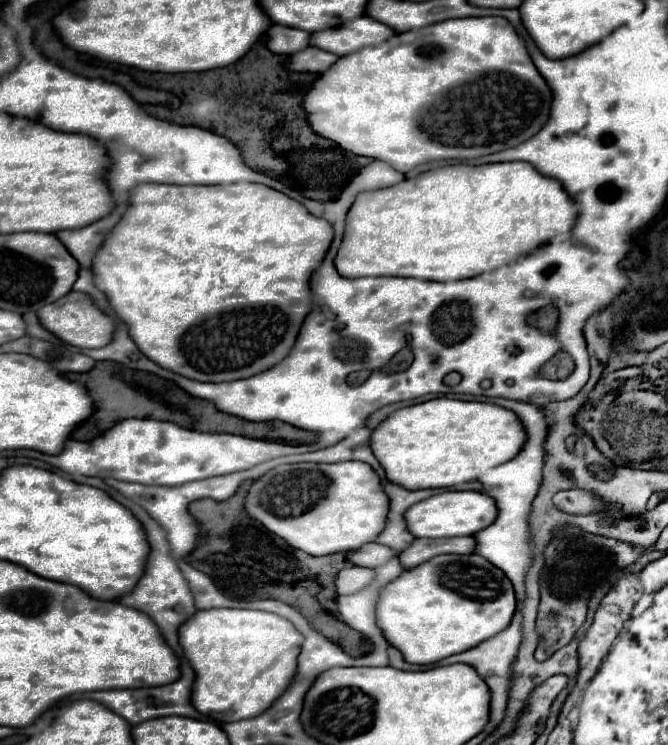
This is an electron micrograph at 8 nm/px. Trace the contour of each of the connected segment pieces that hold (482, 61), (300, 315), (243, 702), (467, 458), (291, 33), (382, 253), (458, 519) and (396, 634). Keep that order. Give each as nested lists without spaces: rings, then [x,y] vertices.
[[[483,16],[483,18],[455,18],[455,20],[437,22],[437,24],[419,28],[419,30],[411,30],[407,34],[397,34],[397,36],[389,38],[387,42],[381,42],[379,46],[365,48],[365,50],[353,52],[349,56],[341,56],[339,62],[335,62],[331,66],[331,70],[323,72],[321,78],[313,84],[313,88],[305,96],[303,106],[307,110],[307,118],[311,122],[311,128],[317,134],[327,136],[333,142],[339,142],[347,152],[389,162],[395,170],[407,174],[409,170],[417,168],[419,164],[427,164],[427,162],[473,160],[473,158],[481,158],[487,154],[495,154],[495,152],[519,146],[521,142],[527,142],[529,138],[533,138],[545,126],[545,122],[549,120],[551,102],[553,102],[553,92],[551,92],[549,84],[545,82],[545,78],[535,68],[535,64],[525,48],[523,38],[515,32],[511,22],[505,18],[499,18],[499,16]]]
[[[141,184],[131,192],[131,208],[115,230],[105,240],[103,248],[97,252],[93,262],[95,284],[109,296],[113,310],[127,324],[129,334],[135,338],[139,350],[159,366],[165,366],[171,372],[177,372],[185,378],[199,382],[233,382],[239,378],[251,378],[263,370],[273,368],[277,362],[289,356],[291,348],[297,342],[299,330],[303,326],[305,314],[313,310],[313,292],[309,286],[309,276],[321,264],[321,258],[327,256],[329,244],[333,240],[333,228],[327,220],[311,216],[297,200],[291,200],[287,194],[273,190],[263,184],[223,184],[223,186],[169,186],[169,184]]]
[[[211,608],[211,610],[199,610],[195,612],[193,618],[189,618],[181,628],[179,628],[179,642],[189,658],[189,662],[193,664],[195,668],[195,674],[197,674],[197,680],[195,680],[195,686],[193,686],[193,706],[209,716],[211,720],[215,722],[237,722],[237,720],[245,720],[245,718],[255,718],[257,714],[263,714],[267,710],[269,704],[273,704],[283,692],[285,692],[285,686],[289,684],[289,678],[293,678],[293,674],[297,672],[297,654],[301,652],[301,642],[305,638],[301,638],[299,630],[287,620],[287,618],[281,618],[277,614],[271,614],[271,612],[261,612],[261,610],[237,610],[237,608]]]
[[[433,398],[391,414],[371,436],[371,448],[387,478],[409,490],[451,488],[479,480],[481,474],[513,460],[525,446],[521,420],[491,402]]]
[[[271,26],[267,32],[269,40],[267,40],[267,48],[275,54],[285,54],[291,56],[295,52],[301,52],[305,48],[309,48],[309,38],[311,34],[305,30],[293,30],[289,26]]]
[[[503,162],[483,166],[443,166],[427,176],[403,180],[401,184],[363,192],[347,216],[345,238],[335,258],[335,268],[343,276],[405,276],[421,280],[453,282],[475,278],[517,262],[517,258],[531,254],[573,228],[577,218],[575,204],[561,182],[537,174],[527,162]]]
[[[447,490],[443,494],[431,496],[423,502],[411,506],[405,514],[409,532],[415,538],[453,538],[453,536],[475,536],[485,526],[497,520],[497,504],[483,492],[455,492]]]
[[[443,554],[431,558],[423,566],[403,572],[401,578],[389,582],[389,586],[381,590],[377,602],[377,624],[383,630],[389,644],[399,648],[409,664],[433,664],[451,654],[471,650],[477,644],[493,638],[493,634],[505,630],[505,626],[513,620],[515,608],[515,588],[503,570],[499,570],[479,554]]]

